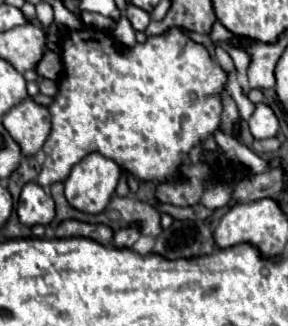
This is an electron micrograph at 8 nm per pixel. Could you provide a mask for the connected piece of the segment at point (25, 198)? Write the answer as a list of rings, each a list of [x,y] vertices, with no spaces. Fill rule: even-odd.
[[[28,182],[22,188],[16,212],[24,226],[36,226],[36,224],[46,226],[56,216],[54,200],[46,196],[46,192],[36,182]]]

